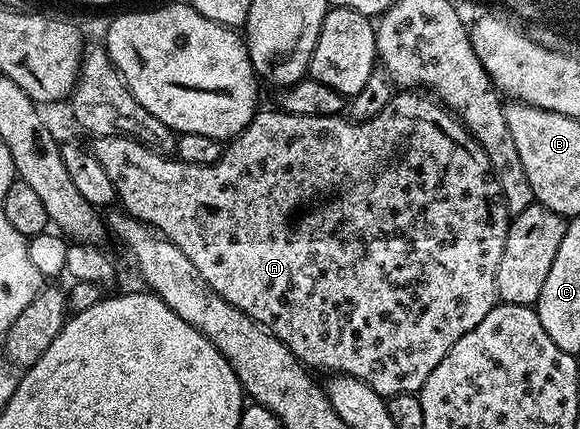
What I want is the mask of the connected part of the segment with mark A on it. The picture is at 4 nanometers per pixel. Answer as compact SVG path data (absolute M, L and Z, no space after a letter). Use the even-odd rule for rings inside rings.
M422 91L395 92L378 115L364 122L342 115L296 115L277 108L265 109L255 113L248 127L244 127L237 137L230 138L220 159L211 165L184 163L173 156L154 153L131 137L95 137L92 151L96 159L100 159L100 167L108 171L108 179L112 179L120 205L122 201L121 208L180 247L196 266L196 271L204 275L212 291L228 299L232 307L240 307L240 311L276 335L276 339L285 343L303 365L314 371L327 369L330 375L360 379L387 399L401 393L418 393L424 387L424 379L428 379L436 363L448 355L456 339L468 335L468 331L472 331L472 327L476 327L498 301L496 267L500 267L500 255L504 255L504 239L511 218L506 212L502 188L494 177L488 155L441 101Z

